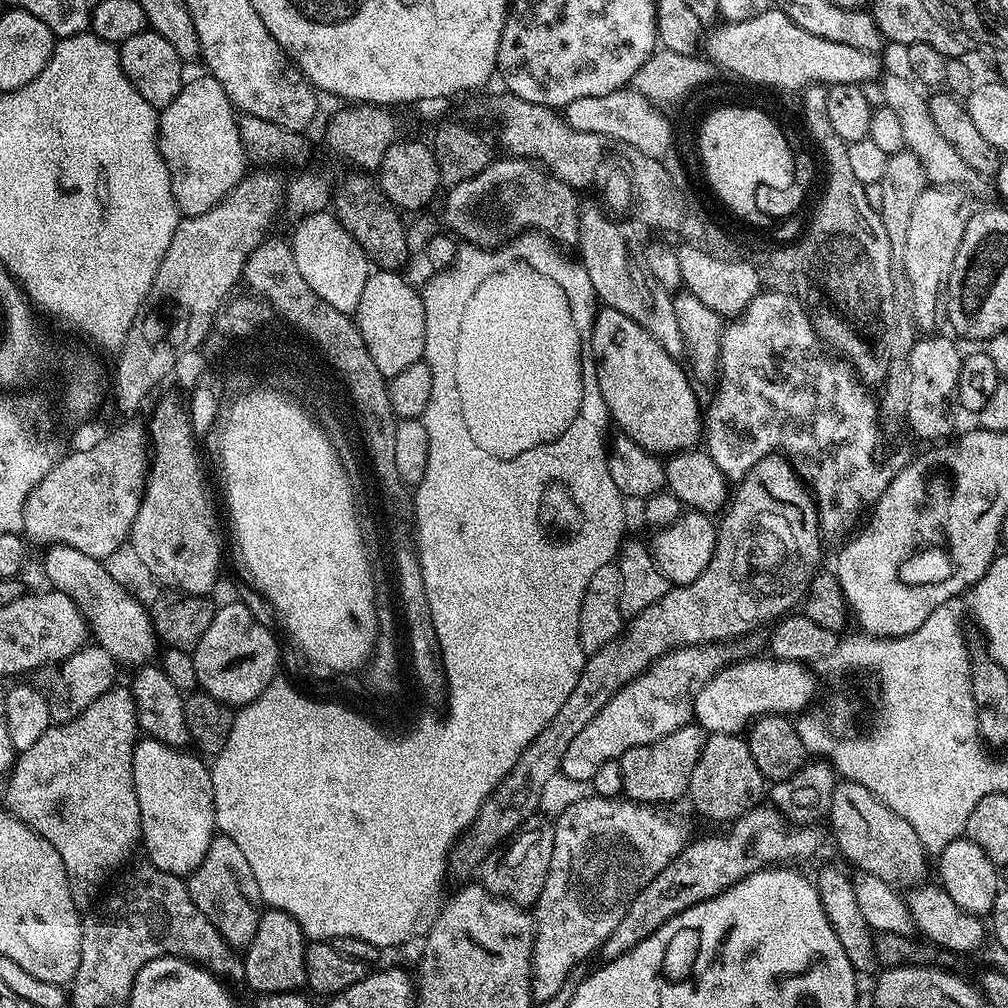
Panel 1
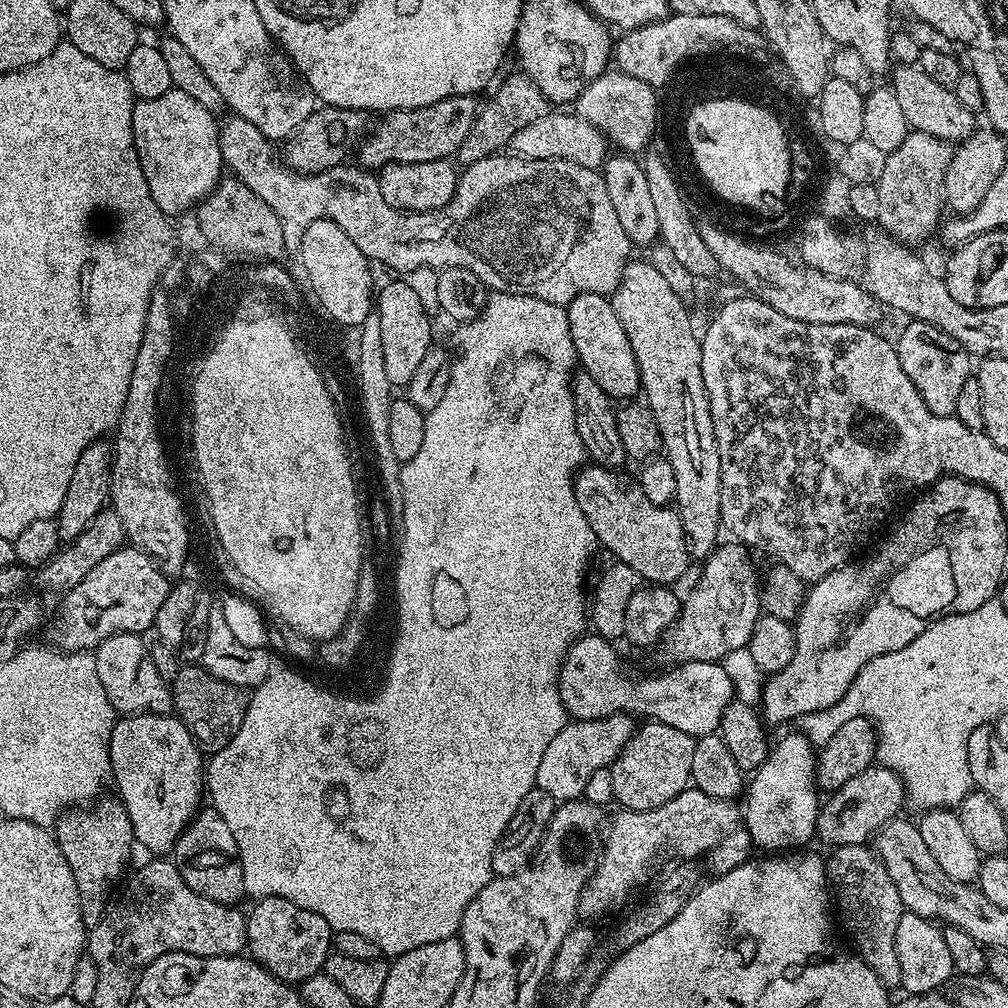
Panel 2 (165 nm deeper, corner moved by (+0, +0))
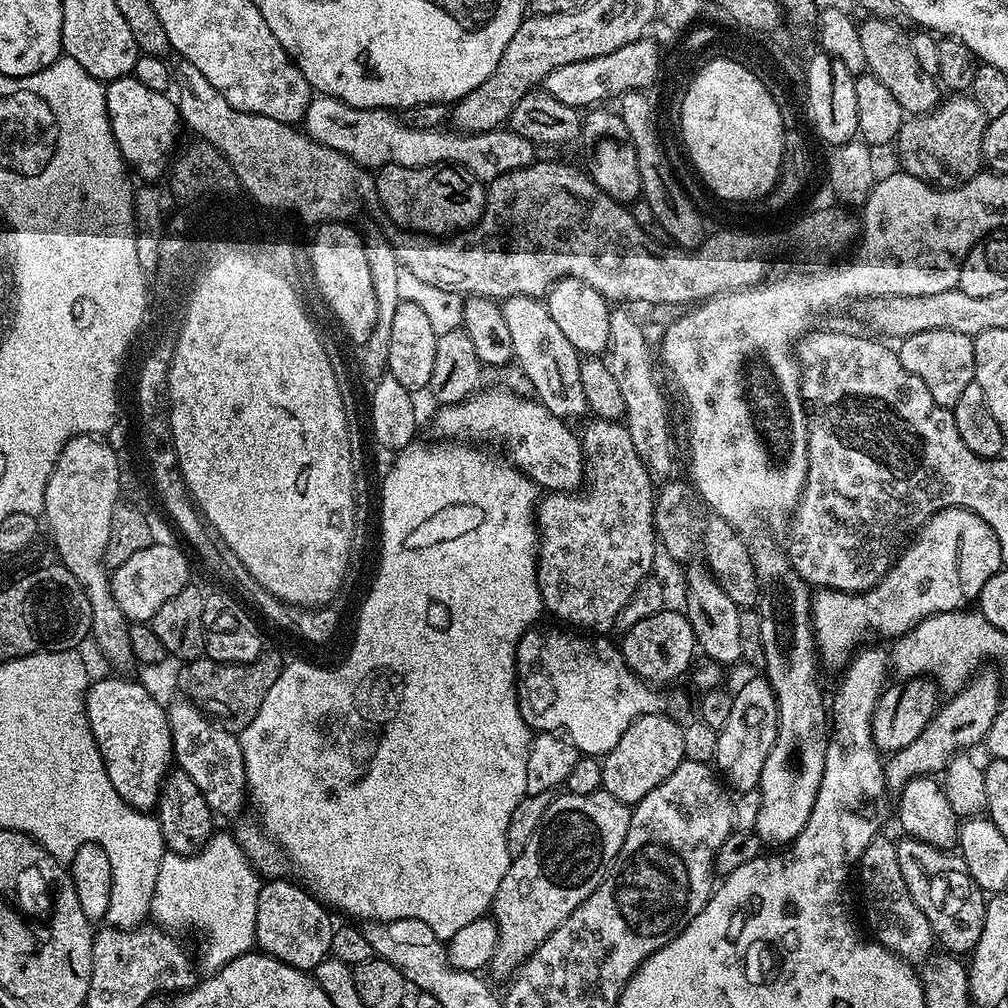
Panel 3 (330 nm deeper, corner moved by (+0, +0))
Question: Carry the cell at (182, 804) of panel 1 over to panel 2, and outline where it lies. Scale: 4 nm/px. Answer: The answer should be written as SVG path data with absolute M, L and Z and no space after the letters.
M138 712L124 714L113 723L108 763L110 776L116 779L118 799L124 805L126 814L130 818L132 839L140 844L148 854L168 854L184 833L185 828L192 821L193 816L202 807L202 797L206 792L206 764L202 759L202 749L196 740L186 730L186 726L175 714L159 716L156 712Z

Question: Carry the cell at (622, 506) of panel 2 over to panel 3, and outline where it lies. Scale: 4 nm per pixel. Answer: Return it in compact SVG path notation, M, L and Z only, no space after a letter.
M485 387L483 390L477 391L475 394L468 397L468 399L458 402L457 404L446 404L439 409L440 413L433 418L432 424L436 427L436 432L440 436L458 436L454 438L468 438L464 436L489 436L492 440L501 440L502 443L508 447L506 456L511 463L515 464L519 471L523 472L525 476L529 476L531 480L536 483L536 487L541 490L547 490L548 492L567 492L569 490L575 490L585 483L586 477L584 474L584 445L581 437L576 436L571 432L569 425L565 421L560 420L554 414L550 414L550 410L546 410L546 406L542 406L539 400L535 398L529 398L527 400L524 396L519 396L516 392L511 392L508 388L488 388Z

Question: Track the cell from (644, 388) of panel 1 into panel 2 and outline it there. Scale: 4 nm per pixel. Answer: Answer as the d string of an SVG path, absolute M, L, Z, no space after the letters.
M578 294L578 298L574 298L566 306L566 325L570 328L570 338L572 339L572 350L573 353L578 357L579 363L580 360L582 363L583 371L586 371L590 374L590 378L594 378L594 382L598 382L598 386L602 386L602 390L606 393L607 396L613 398L619 398L619 396L624 396L620 398L632 398L632 396L641 391L640 386L640 371L638 370L638 362L634 358L634 350L630 350L630 338L626 338L626 330L622 330L622 322L618 322L618 314L614 314L614 306L612 305L611 299L608 296L599 296L598 294Z

